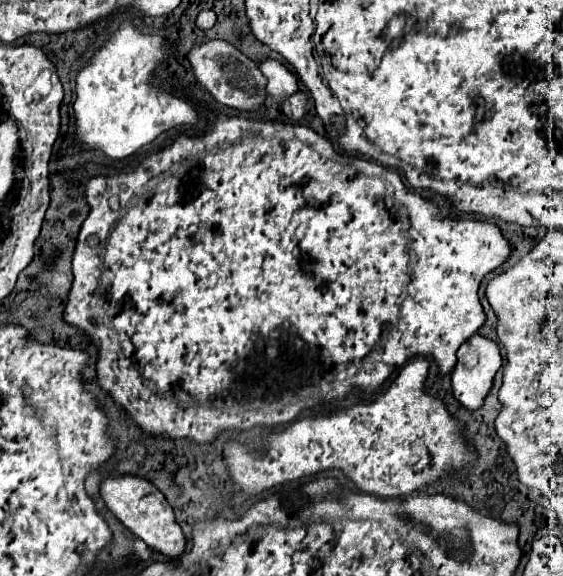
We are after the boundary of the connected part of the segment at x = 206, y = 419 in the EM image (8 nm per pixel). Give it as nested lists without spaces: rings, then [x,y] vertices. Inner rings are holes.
[[[219,117],[219,121],[215,123],[213,131],[207,133],[205,137],[199,137],[199,139],[189,139],[189,137],[179,137],[175,139],[175,143],[171,147],[167,147],[165,151],[161,153],[155,153],[151,157],[147,157],[133,173],[127,173],[127,175],[117,175],[117,177],[93,177],[89,183],[87,183],[87,203],[91,207],[91,213],[89,217],[85,219],[83,227],[81,227],[81,233],[79,233],[79,241],[77,241],[77,249],[75,249],[75,255],[73,255],[73,287],[71,287],[71,293],[69,293],[69,303],[65,305],[65,321],[87,331],[91,335],[91,339],[97,343],[99,347],[99,363],[97,363],[97,377],[99,377],[99,385],[119,403],[123,405],[129,415],[141,425],[143,431],[151,433],[151,435],[165,435],[165,437],[171,437],[171,439],[183,439],[183,437],[191,437],[195,439],[197,443],[209,443],[217,437],[219,431],[223,429],[239,429],[239,431],[247,431],[251,427],[260,428],[273,428],[278,425],[289,423],[293,419],[299,417],[299,413],[291,413],[287,409],[291,409],[291,405],[303,405],[303,407],[311,407],[311,405],[321,405],[321,403],[327,403],[327,401],[339,401],[343,397],[347,397],[349,393],[353,391],[365,391],[365,393],[371,393],[375,389],[381,387],[383,381],[387,381],[387,377],[391,377],[391,373],[395,373],[397,369],[401,369],[405,363],[409,363],[411,359],[415,359],[417,355],[419,357],[431,357],[437,361],[439,365],[439,371],[441,375],[445,373],[451,373],[455,363],[457,363],[457,349],[461,347],[461,343],[465,343],[473,333],[477,333],[477,329],[483,325],[485,321],[485,313],[483,313],[483,307],[479,303],[479,297],[477,297],[477,289],[479,289],[479,283],[481,279],[491,273],[493,269],[497,269],[507,257],[509,257],[509,243],[507,239],[501,235],[501,231],[493,225],[493,223],[483,223],[483,221],[475,221],[475,219],[469,219],[469,217],[461,217],[461,219],[455,219],[449,211],[445,209],[439,209],[435,207],[431,201],[415,195],[415,193],[409,193],[407,186],[402,181],[400,175],[393,169],[388,169],[379,165],[375,162],[364,160],[363,157],[349,157],[349,155],[337,152],[337,149],[333,146],[329,138],[325,136],[317,135],[313,129],[309,127],[303,127],[303,125],[283,125],[283,123],[271,123],[271,121],[251,121],[251,119],[239,119],[239,117]],[[223,133],[249,133],[245,135],[239,143],[233,143],[233,145],[225,145],[223,143]],[[171,167],[173,171],[169,171],[169,175],[165,177],[165,169]],[[155,179],[155,189],[151,193],[151,197],[147,195],[139,195],[137,197],[137,191],[133,187],[141,187],[143,183],[149,183]],[[111,197],[117,197],[119,203],[121,203],[121,211],[113,211],[111,205],[109,205],[109,199]]]

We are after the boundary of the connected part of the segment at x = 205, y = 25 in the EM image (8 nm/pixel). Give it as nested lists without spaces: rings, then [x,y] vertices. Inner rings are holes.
[[[201,11],[199,15],[197,15],[197,27],[199,29],[211,29],[213,25],[215,25],[215,21],[217,21],[217,17],[215,17],[215,13],[213,11]]]

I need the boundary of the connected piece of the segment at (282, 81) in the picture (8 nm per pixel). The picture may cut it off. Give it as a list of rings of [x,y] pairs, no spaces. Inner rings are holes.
[[[265,59],[259,69],[267,77],[267,93],[279,99],[287,99],[297,93],[297,77],[275,59]]]

